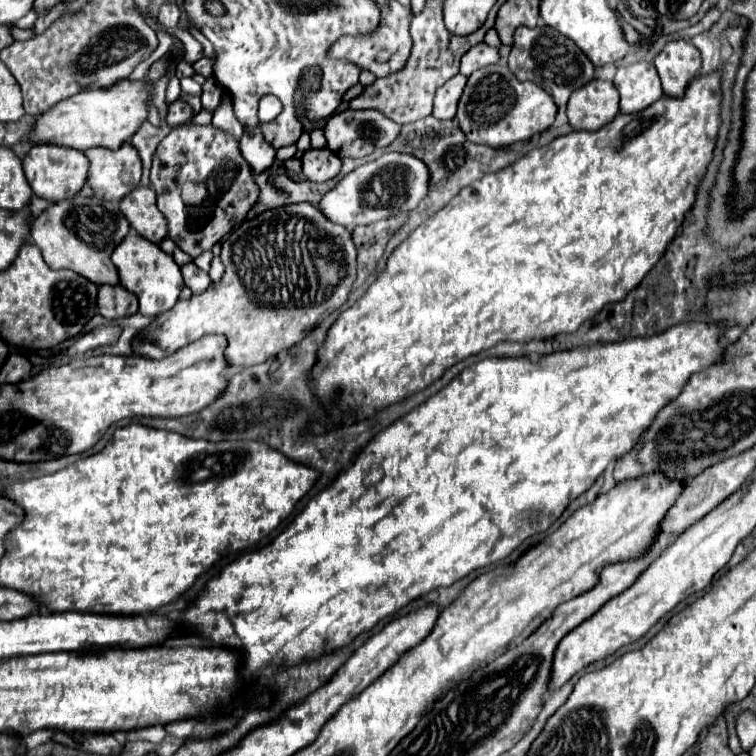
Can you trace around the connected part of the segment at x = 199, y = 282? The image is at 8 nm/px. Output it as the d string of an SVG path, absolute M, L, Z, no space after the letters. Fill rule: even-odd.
M188 263L186 267L182 267L182 275L184 275L186 287L190 287L192 293L202 293L212 283L212 279L208 277L208 273L204 273L202 269L198 269L194 263Z

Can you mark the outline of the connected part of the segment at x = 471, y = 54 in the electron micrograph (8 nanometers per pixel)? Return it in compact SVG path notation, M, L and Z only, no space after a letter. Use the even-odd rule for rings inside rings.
M478 43L474 45L464 57L462 57L462 67L460 67L460 73L470 77L478 67L486 67L486 65L492 65L492 63L498 63L500 59L500 53L496 47L490 47L486 43Z

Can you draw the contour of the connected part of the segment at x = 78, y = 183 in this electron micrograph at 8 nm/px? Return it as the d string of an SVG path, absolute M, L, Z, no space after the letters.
M34 145L24 159L24 173L36 197L56 203L74 197L84 187L88 175L88 159L82 151L64 149L58 145Z

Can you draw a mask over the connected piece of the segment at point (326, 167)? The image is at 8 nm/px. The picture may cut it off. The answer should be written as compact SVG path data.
M308 149L302 157L302 169L306 179L314 181L314 183L324 183L328 179L334 179L340 169L342 169L342 161L338 159L338 155L334 155L330 149Z

